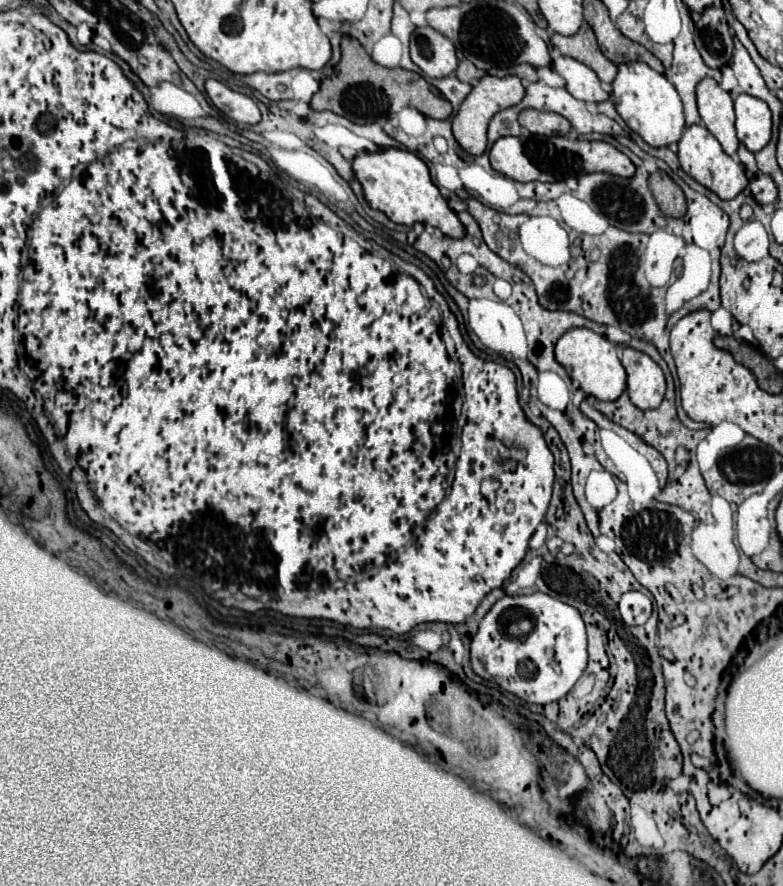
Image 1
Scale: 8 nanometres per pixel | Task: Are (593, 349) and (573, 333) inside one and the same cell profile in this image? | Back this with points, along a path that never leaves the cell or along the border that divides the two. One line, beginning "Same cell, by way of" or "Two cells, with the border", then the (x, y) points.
Same cell, by way of (579, 339)

